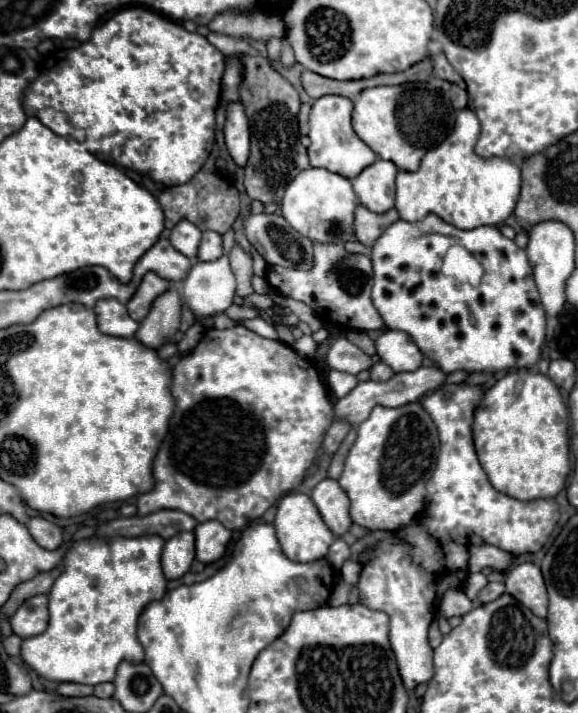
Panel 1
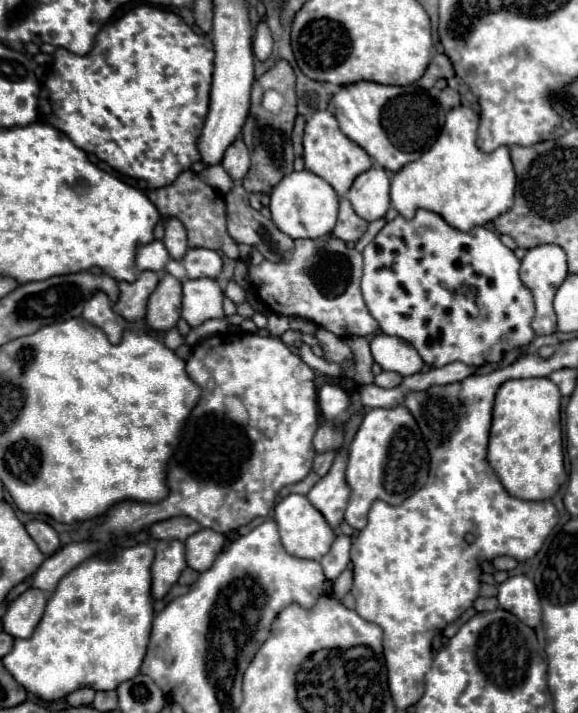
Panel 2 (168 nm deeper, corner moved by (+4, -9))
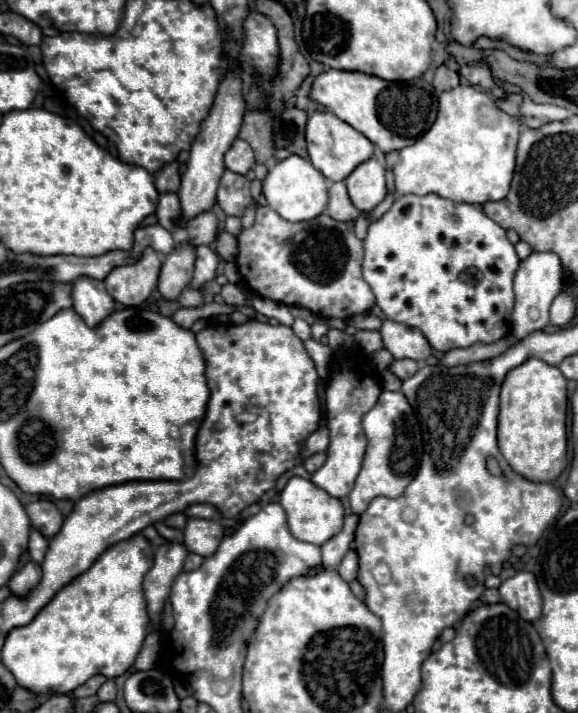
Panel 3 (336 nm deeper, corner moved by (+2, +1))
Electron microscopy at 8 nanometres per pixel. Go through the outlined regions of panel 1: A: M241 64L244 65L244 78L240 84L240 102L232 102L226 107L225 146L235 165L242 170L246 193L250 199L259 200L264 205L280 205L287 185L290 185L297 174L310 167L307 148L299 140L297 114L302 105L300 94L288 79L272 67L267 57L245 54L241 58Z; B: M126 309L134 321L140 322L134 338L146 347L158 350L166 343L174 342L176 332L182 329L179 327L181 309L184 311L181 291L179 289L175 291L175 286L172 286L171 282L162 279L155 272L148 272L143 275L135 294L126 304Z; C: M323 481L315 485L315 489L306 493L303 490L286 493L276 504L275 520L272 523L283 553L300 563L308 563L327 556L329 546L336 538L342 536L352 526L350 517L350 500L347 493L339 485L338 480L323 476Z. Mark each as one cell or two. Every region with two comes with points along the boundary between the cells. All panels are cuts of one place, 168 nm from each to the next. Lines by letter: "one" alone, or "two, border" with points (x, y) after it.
A: two, border (240, 101), (249, 127), (249, 155), (243, 169)
B: two, border (172, 286), (161, 292), (152, 301), (150, 309), (139, 321)
C: two, border (309, 492), (310, 499), (319, 515), (336, 537)

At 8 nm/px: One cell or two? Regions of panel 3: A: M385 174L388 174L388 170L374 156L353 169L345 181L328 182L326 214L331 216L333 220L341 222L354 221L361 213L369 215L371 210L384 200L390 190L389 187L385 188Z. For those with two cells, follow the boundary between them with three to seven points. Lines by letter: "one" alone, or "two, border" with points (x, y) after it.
A: two, border (344, 181), (350, 202), (360, 213)

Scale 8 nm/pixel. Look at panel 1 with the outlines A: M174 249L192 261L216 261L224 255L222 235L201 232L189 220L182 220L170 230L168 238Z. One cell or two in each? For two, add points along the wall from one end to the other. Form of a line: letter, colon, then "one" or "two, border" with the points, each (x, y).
A: two, border (202, 232), (198, 246), (195, 260)

